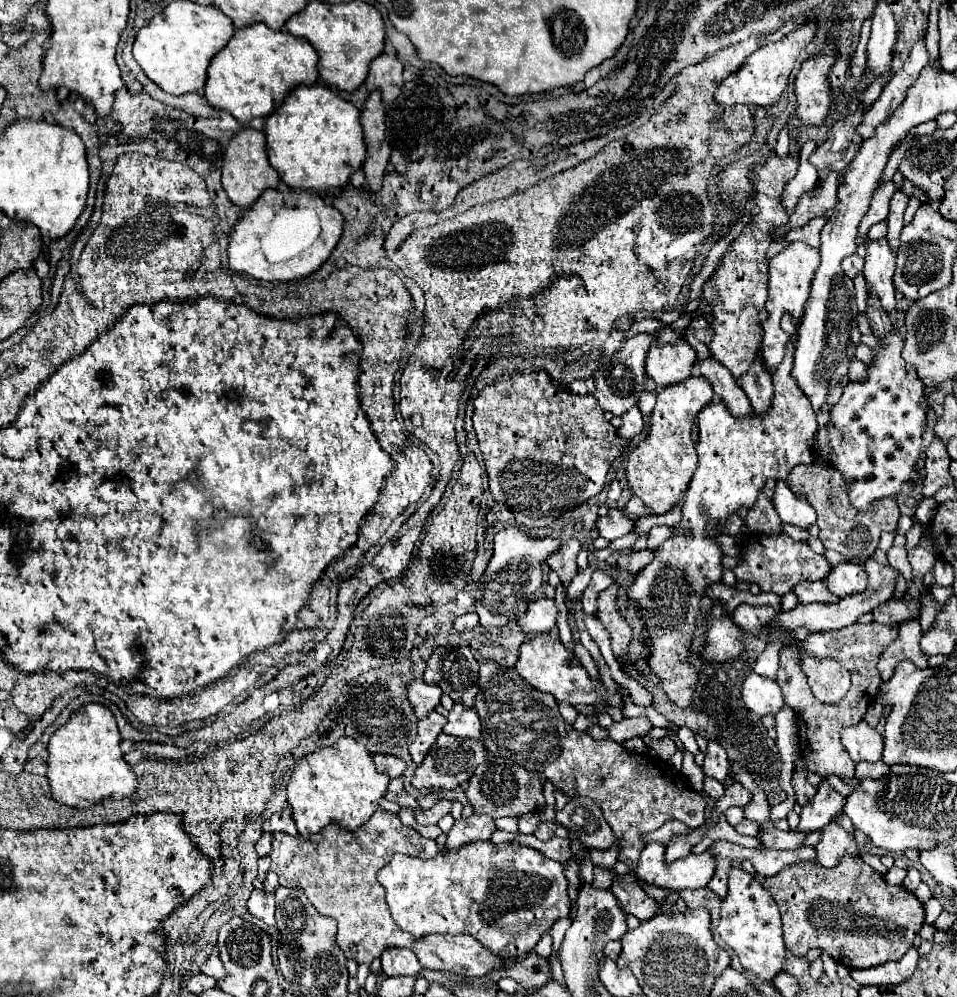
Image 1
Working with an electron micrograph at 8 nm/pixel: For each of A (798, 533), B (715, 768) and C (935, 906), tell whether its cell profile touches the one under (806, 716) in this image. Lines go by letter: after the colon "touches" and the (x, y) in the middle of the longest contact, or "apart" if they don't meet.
A: apart
B: apart
C: apart

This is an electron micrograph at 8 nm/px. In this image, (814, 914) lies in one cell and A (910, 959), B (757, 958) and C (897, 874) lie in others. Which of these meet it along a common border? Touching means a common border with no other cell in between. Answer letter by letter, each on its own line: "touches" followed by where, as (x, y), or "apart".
A: touches (883, 964)
B: touches (779, 913)
C: touches (890, 884)

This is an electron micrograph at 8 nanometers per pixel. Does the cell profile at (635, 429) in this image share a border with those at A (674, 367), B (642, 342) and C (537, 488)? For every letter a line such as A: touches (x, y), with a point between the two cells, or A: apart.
A: apart
B: touches (627, 409)
C: touches (622, 436)

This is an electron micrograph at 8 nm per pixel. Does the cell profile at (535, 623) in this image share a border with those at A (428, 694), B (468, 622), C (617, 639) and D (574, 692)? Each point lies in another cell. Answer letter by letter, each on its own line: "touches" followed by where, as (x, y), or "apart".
A: apart
B: apart
C: apart
D: touches (543, 632)

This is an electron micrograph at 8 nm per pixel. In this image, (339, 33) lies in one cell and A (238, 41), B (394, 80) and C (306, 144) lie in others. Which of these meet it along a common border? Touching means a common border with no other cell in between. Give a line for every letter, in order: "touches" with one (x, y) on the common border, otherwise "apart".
A: touches (311, 46)
B: touches (368, 66)
C: touches (324, 83)

